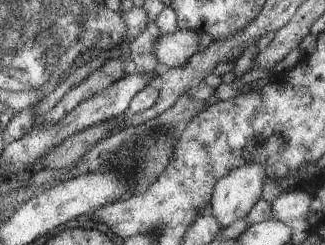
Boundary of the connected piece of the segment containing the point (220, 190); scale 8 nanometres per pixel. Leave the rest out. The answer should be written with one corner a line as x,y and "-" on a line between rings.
247,162
230,171
213,190
209,213
224,228
244,219
264,197
267,177
265,166
258,163

